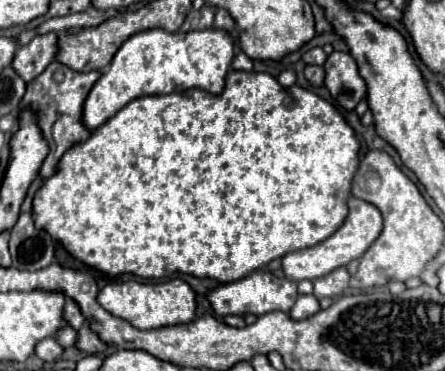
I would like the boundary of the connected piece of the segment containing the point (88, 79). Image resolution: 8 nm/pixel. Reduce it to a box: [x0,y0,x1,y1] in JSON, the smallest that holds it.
[16,61,100,177]

